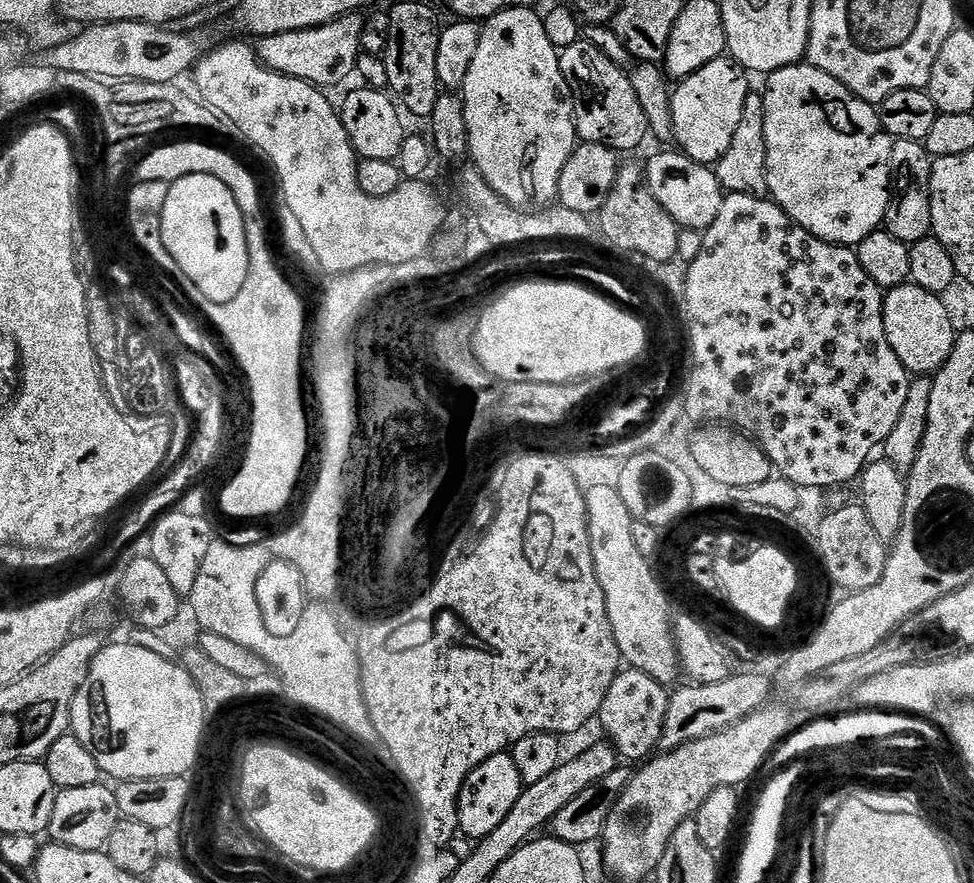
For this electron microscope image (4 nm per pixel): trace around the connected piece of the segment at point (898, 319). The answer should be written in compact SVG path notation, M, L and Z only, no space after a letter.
M911 282L884 292L884 325L894 354L898 354L904 369L917 377L936 373L948 361L956 345L958 333L951 325L941 297Z

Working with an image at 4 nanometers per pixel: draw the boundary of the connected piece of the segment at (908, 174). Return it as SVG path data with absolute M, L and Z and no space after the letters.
M898 140L892 146L892 197L884 215L883 227L903 244L917 244L932 230L930 218L930 174L933 157L919 140Z

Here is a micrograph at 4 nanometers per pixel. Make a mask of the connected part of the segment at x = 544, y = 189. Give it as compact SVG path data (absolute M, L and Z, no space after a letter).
M504 8L498 14L488 17L480 30L478 54L474 54L474 62L470 62L470 74L466 74L462 99L465 108L466 130L468 131L467 155L470 159L472 158L471 163L482 178L504 201L512 204L516 209L537 210L549 207L557 199L560 191L560 174L578 147L578 137L576 135L576 118L572 111L572 98L560 65L560 52L552 45L550 38L546 38L546 26L539 11L536 13L536 10L532 8Z

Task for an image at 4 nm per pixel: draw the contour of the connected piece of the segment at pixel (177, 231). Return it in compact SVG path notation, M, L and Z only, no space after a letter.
M190 174L181 180L171 181L166 206L162 210L162 242L166 246L166 250L170 250L170 258L174 258L174 262L178 262L184 279L194 282L194 286L198 286L201 297L207 303L231 304L232 300L238 298L238 294L246 286L246 278L248 277L248 230L246 227L246 217L242 214L242 210L238 206L232 191L226 186L222 186L222 182L218 182L218 178L210 178L210 174Z

